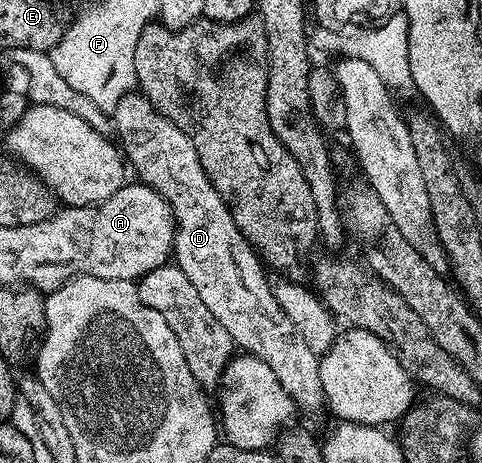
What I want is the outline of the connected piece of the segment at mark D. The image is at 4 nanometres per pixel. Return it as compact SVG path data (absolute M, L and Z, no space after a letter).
M138 91L125 94L117 103L113 114L113 125L119 129L118 140L121 142L122 152L126 160L135 168L135 173L140 182L152 187L169 203L175 216L175 248L173 250L174 264L179 266L185 275L189 275L189 283L201 295L201 303L213 311L213 319L229 331L232 342L239 345L244 354L260 357L269 365L270 370L277 375L282 387L295 401L296 406L315 409L324 404L323 388L321 387L321 371L319 370L320 354L315 353L309 343L301 337L297 327L281 311L281 303L275 298L272 282L267 282L263 274L264 262L258 252L241 235L237 223L231 214L231 208L220 193L213 187L209 175L205 175L205 167L201 167L201 159L193 147L193 143L174 125L169 118L161 115L153 107L153 103Z

